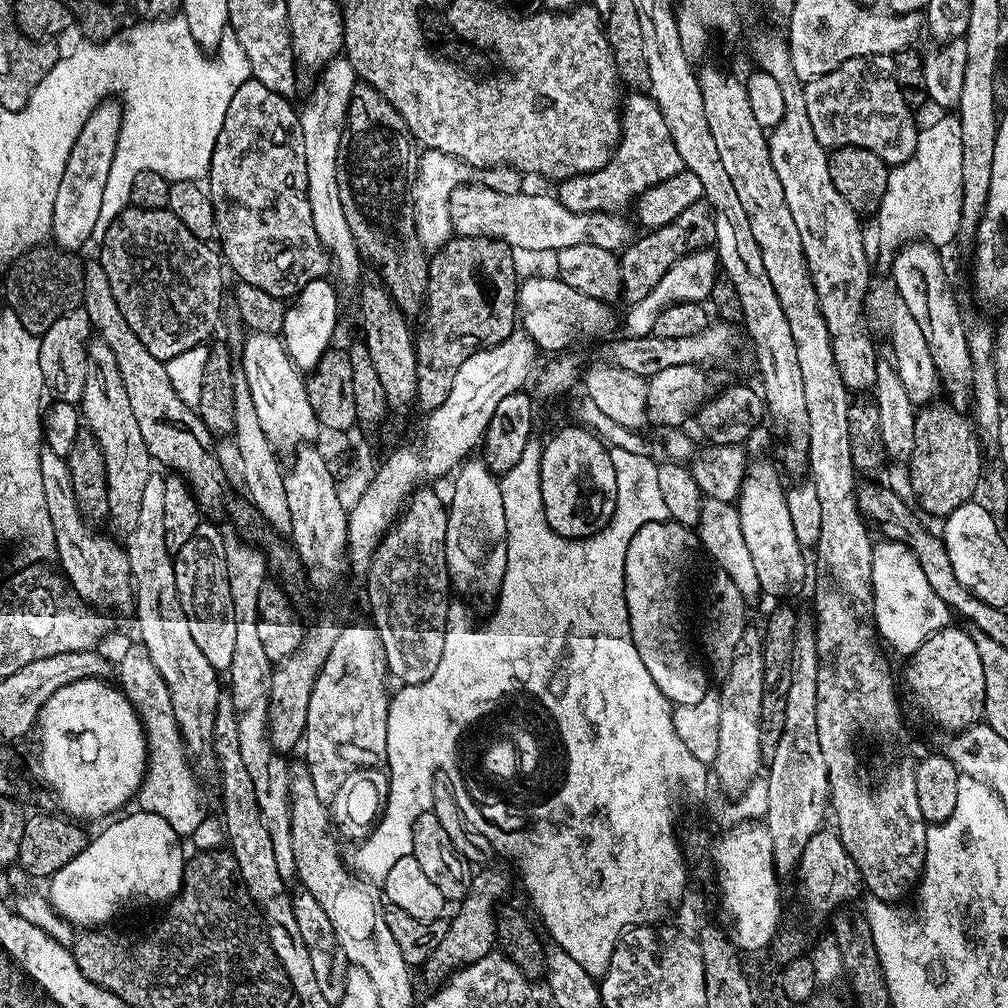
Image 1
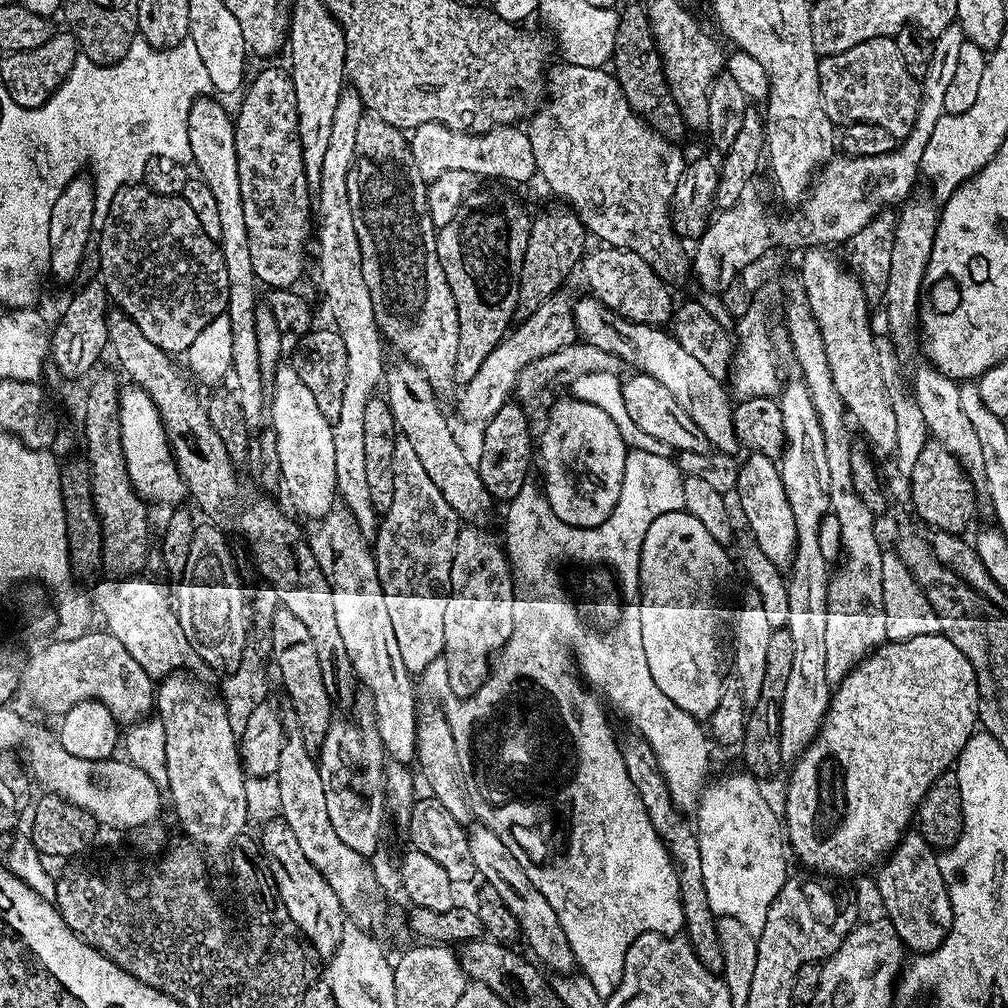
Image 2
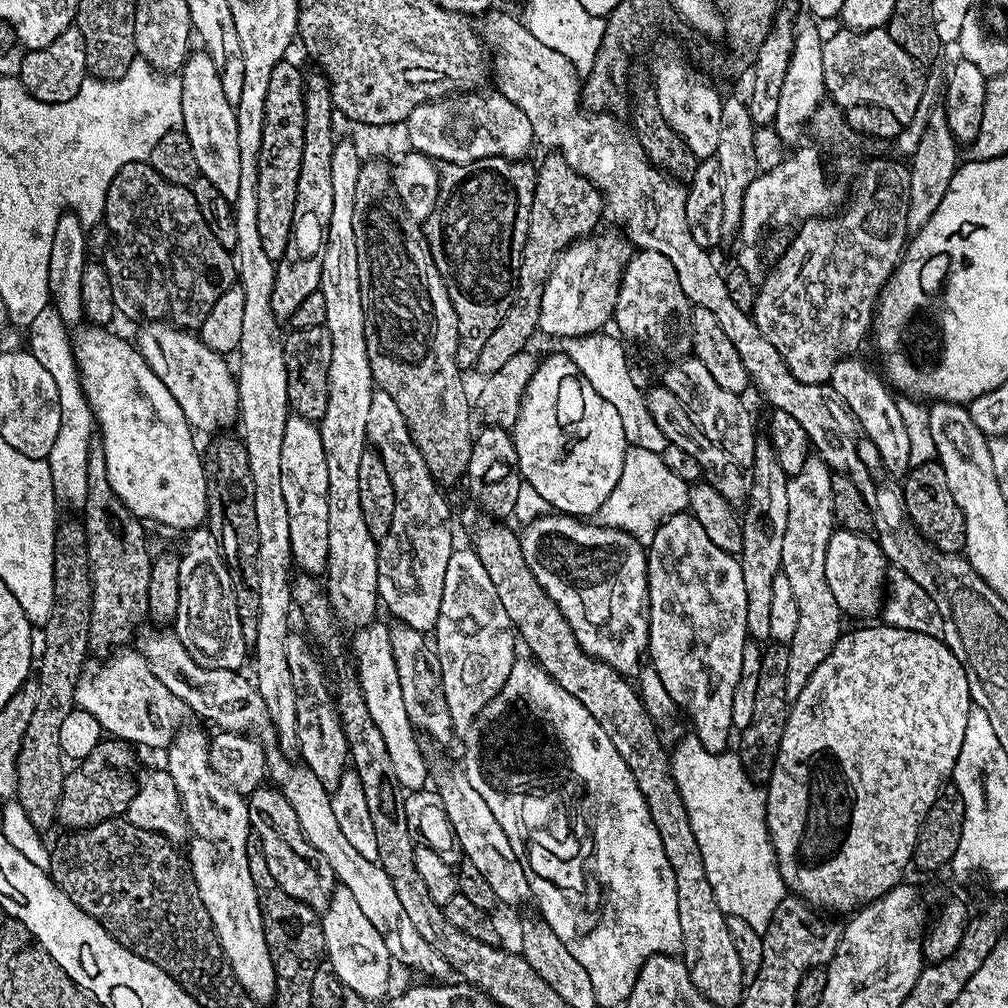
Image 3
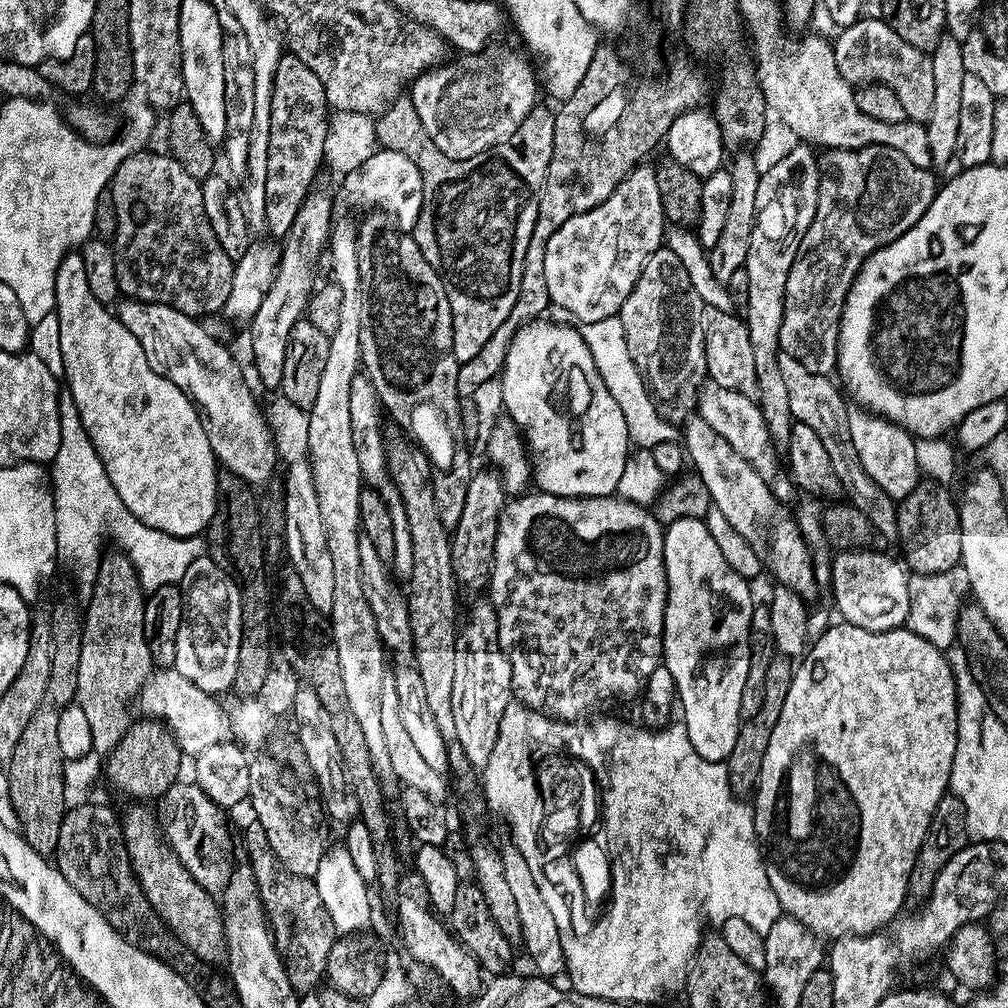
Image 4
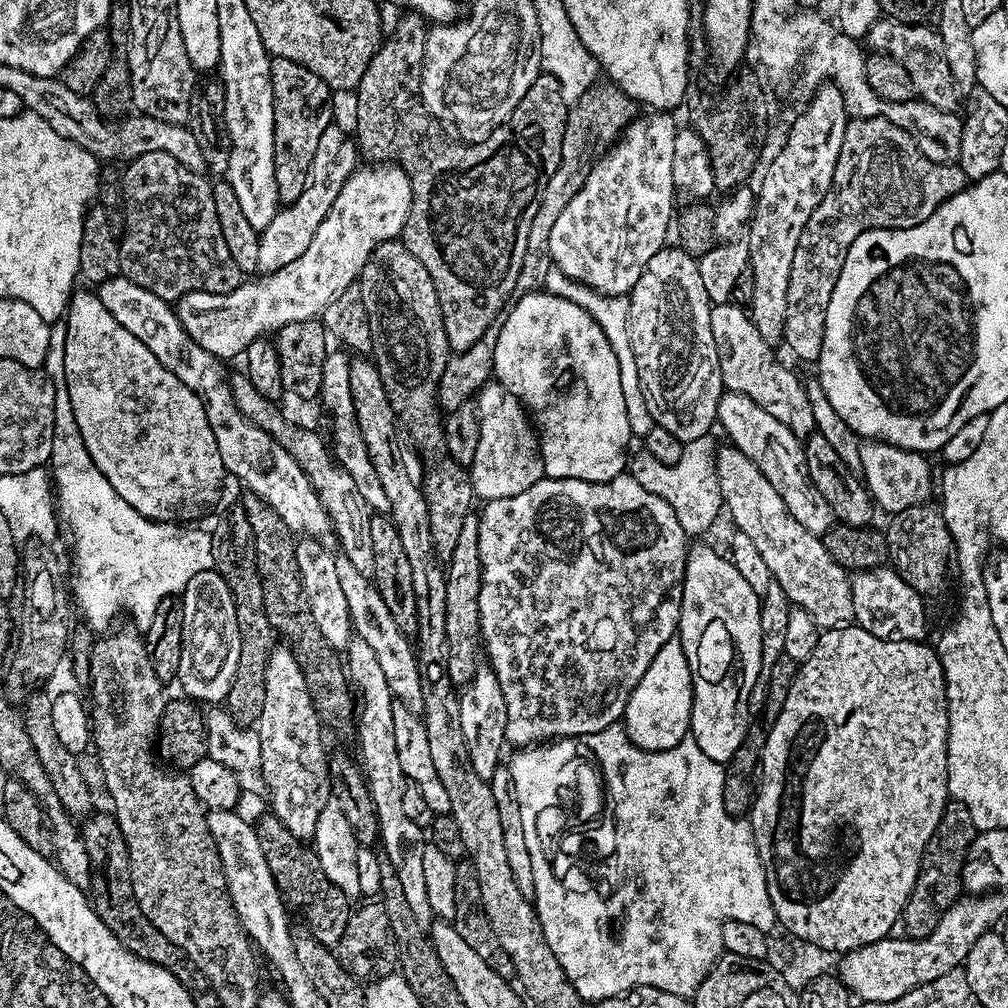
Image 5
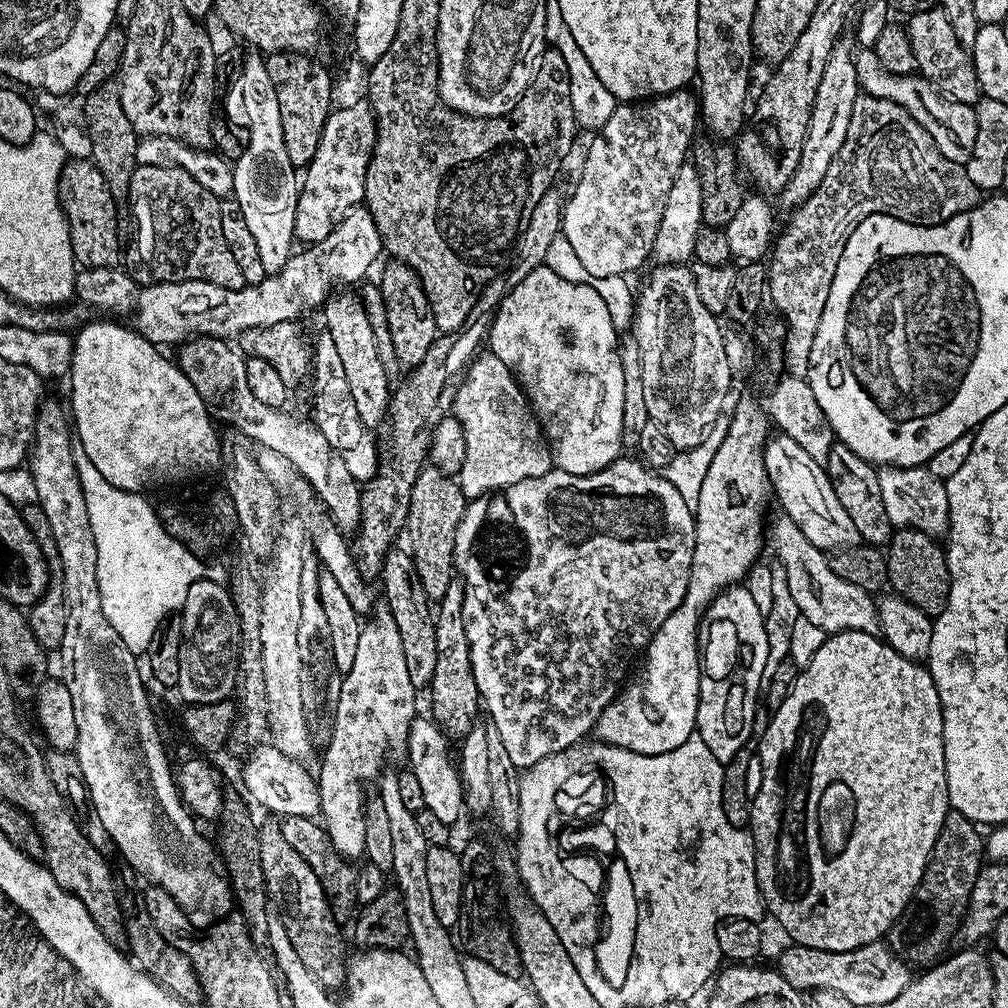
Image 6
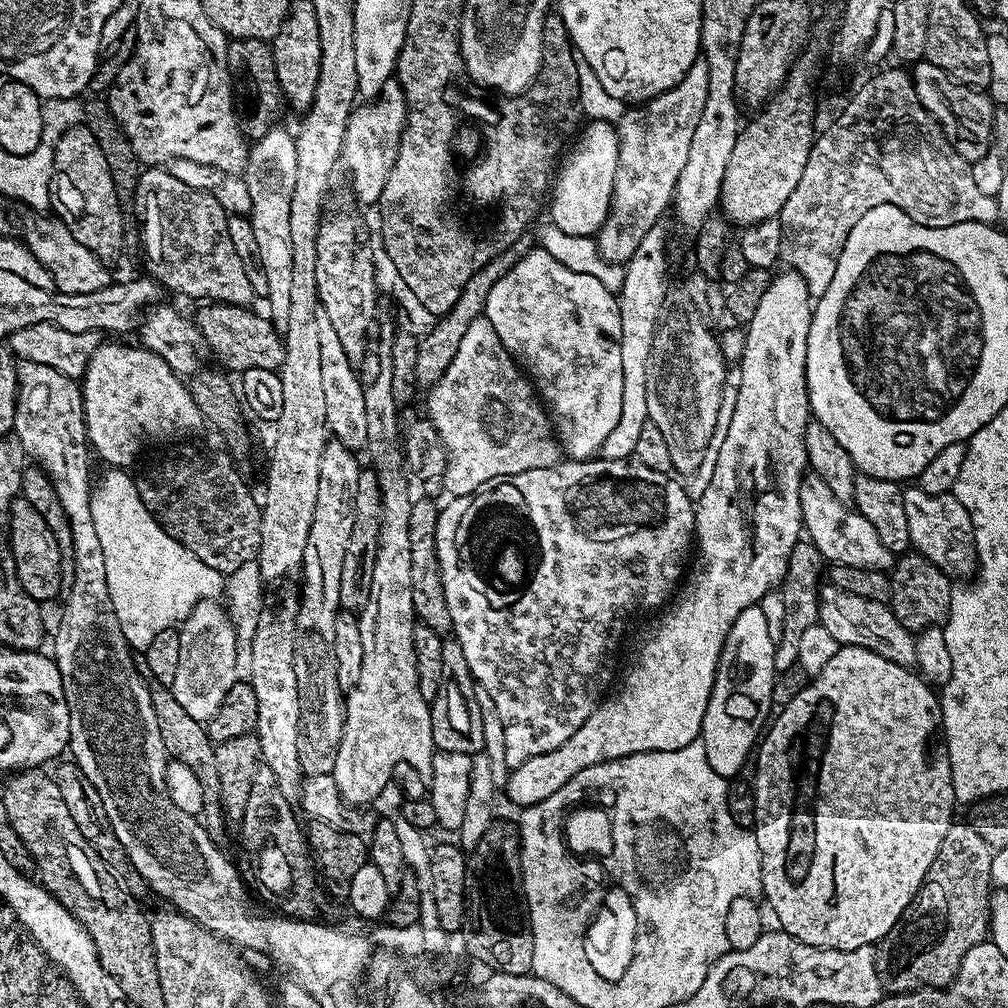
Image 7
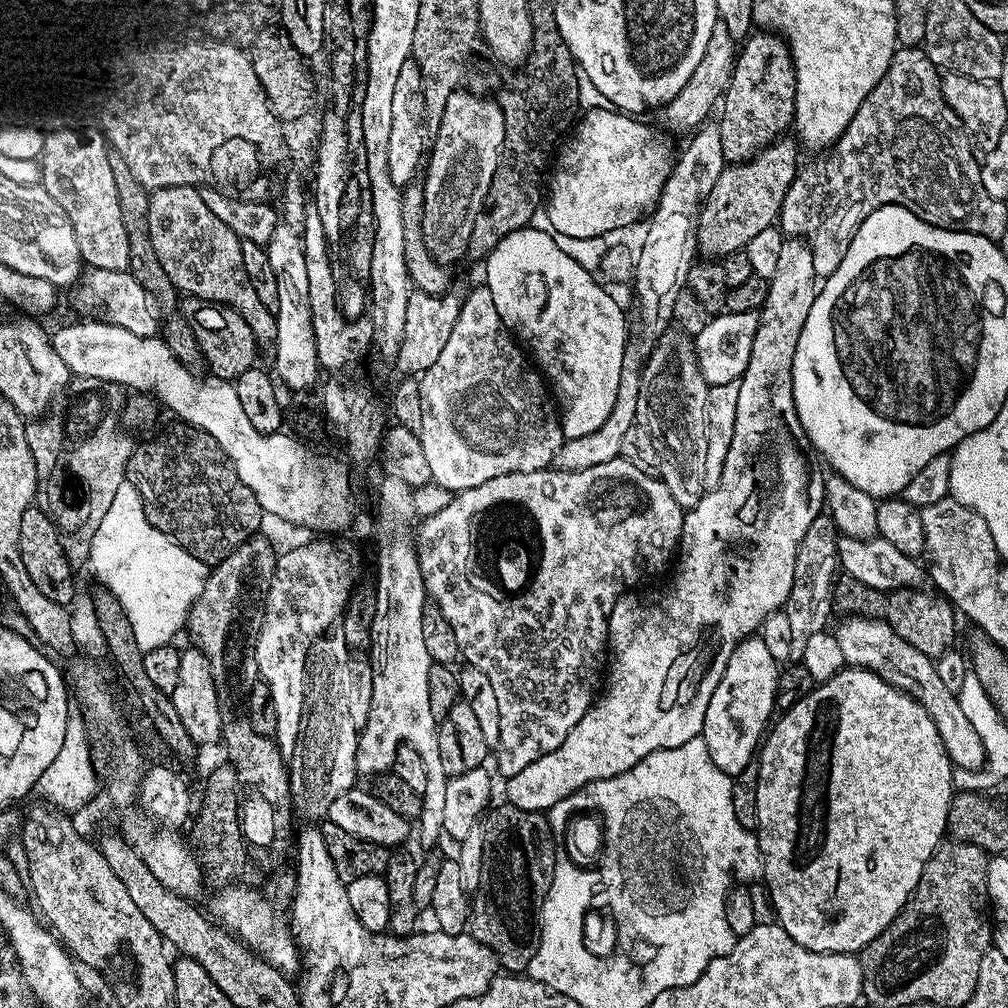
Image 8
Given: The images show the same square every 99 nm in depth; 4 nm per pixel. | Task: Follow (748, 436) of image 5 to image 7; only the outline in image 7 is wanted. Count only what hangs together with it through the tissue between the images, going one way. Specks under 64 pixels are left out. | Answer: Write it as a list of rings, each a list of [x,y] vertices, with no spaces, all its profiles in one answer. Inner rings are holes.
[[[808,474],[801,479],[800,509],[807,539],[811,540],[829,565],[845,564],[879,572],[888,572],[893,567],[894,554],[882,546],[882,538],[878,538],[874,526],[870,526],[870,522],[866,522],[855,507],[834,498],[834,494],[830,494],[830,486],[826,486],[820,476]]]

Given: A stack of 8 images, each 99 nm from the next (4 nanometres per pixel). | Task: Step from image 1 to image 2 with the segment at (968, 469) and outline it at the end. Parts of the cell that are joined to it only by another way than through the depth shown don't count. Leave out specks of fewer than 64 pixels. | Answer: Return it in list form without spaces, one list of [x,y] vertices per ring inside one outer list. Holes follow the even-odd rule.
[[[928,438],[918,460],[910,471],[912,478],[912,508],[937,532],[967,533],[968,523],[976,512],[974,485],[964,472],[958,458],[938,441]]]

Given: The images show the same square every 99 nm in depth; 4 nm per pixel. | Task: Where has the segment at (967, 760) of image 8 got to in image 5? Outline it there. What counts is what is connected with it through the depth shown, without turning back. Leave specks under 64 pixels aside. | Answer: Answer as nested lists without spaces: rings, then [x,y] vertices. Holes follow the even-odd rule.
[[[731,446],[721,447],[715,454],[715,474],[727,514],[732,515],[735,527],[754,542],[766,566],[770,566],[773,580],[782,586],[789,601],[804,610],[820,630],[847,625],[854,617],[852,581],[845,568],[830,558],[823,539],[806,530],[786,510],[782,494],[766,482],[766,474],[746,454]]]

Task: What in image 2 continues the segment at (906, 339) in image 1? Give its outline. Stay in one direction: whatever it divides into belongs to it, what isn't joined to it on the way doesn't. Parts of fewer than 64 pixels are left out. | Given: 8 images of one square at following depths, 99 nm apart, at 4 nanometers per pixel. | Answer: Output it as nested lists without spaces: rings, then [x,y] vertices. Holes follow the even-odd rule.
[[[931,366],[917,367],[910,380],[910,387],[917,398],[918,407],[928,427],[928,436],[946,446],[946,450],[958,458],[958,462],[964,467],[964,472],[973,485],[984,484],[984,463],[982,462],[982,445],[978,442],[978,433],[974,430],[970,418],[966,418],[962,410],[962,398],[960,397],[960,384],[942,374]]]

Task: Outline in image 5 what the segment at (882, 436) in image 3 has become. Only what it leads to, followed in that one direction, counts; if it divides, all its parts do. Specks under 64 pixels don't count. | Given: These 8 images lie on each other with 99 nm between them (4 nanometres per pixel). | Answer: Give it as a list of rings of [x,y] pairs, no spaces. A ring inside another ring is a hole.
[[[870,440],[860,445],[860,467],[862,479],[868,493],[872,495],[875,507],[887,514],[895,514],[910,506],[918,506],[929,499],[934,492],[934,476],[928,465],[929,457],[922,452],[902,450],[885,440]]]

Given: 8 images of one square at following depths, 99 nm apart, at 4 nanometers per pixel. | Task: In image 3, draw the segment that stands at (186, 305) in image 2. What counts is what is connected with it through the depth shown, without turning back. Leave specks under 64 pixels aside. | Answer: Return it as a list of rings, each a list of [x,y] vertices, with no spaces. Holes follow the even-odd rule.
[[[132,160],[126,166],[122,166],[122,170],[118,170],[118,174],[114,174],[114,178],[110,182],[110,190],[106,194],[104,220],[108,225],[108,249],[102,254],[102,263],[104,269],[110,274],[110,290],[114,290],[114,306],[121,317],[125,316],[128,320],[136,320],[135,322],[162,320],[175,324],[177,328],[196,330],[206,318],[206,314],[210,314],[214,302],[218,302],[218,298],[222,298],[222,294],[226,294],[226,290],[230,290],[234,286],[238,269],[234,263],[233,253],[224,248],[222,242],[218,242],[218,238],[214,238],[210,226],[206,226],[206,218],[202,218],[202,210],[198,210],[198,202],[194,202],[191,187],[175,185],[174,182],[167,181],[166,178],[162,178],[161,174],[156,173],[149,163]]]

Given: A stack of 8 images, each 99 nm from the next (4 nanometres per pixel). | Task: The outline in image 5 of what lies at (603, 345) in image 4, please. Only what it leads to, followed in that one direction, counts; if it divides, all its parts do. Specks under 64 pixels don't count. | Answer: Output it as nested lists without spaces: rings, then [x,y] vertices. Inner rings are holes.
[[[555,266],[549,270],[546,284],[557,296],[564,296],[570,302],[585,308],[600,323],[610,342],[610,350],[614,350],[614,358],[618,360],[618,374],[622,378],[622,398],[626,398],[626,422],[630,422],[633,437],[643,438],[650,434],[654,425],[650,410],[646,410],[646,398],[638,382],[638,366],[634,362],[634,346],[630,342],[628,329],[628,296],[606,296],[593,292],[585,284],[577,284],[566,274],[562,274],[562,270]]]

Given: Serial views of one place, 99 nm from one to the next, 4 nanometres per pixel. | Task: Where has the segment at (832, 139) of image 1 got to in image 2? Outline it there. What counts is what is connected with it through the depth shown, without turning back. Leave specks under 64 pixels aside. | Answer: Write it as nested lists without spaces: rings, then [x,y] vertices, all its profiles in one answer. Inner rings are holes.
[[[891,36],[870,38],[866,42],[858,42],[858,46],[850,46],[850,50],[842,50],[833,56],[820,56],[820,97],[822,98],[822,106],[826,110],[828,117],[832,120],[833,125],[873,124],[874,126],[882,126],[882,130],[886,130],[892,136],[903,138],[910,134],[911,127],[914,126],[914,120],[918,115],[920,93],[921,81],[917,77],[912,76],[906,66],[906,62],[902,62],[902,50],[898,50],[896,41]]]

